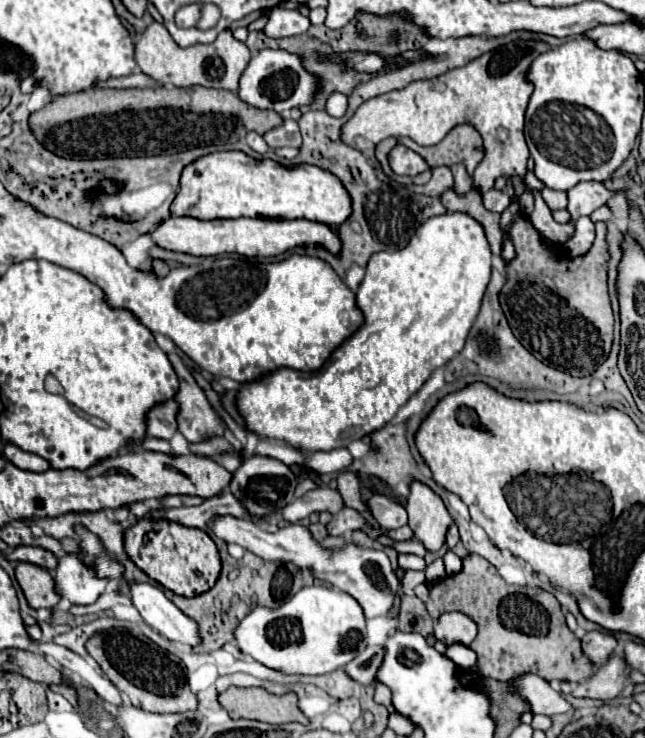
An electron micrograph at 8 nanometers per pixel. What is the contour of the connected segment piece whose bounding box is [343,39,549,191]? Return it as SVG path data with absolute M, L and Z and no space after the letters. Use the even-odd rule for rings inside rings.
M529 39L519 45L507 43L495 51L483 53L463 67L447 71L445 75L413 81L403 89L373 97L357 109L351 121L347 121L343 127L343 141L355 145L357 137L365 137L371 145L377 145L387 137L409 137L419 145L435 145L453 127L469 123L481 133L485 147L485 167L477 167L473 173L475 187L479 191L487 191L501 175L523 177L529 159L529 149L523 137L523 115L533 93L527 71L537 55L547 49L549 45L541 39ZM499 129L507 131L507 141L491 141L495 133L501 133Z

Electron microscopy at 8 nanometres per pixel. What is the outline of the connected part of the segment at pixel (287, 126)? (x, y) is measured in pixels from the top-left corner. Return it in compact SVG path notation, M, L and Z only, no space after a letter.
M285 119L283 125L267 131L263 137L271 149L301 147L301 133L299 133L297 121L293 121L293 119Z

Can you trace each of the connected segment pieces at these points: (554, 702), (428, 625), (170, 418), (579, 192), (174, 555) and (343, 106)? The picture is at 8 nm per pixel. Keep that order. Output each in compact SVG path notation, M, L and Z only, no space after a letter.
M523 675L519 681L513 681L513 685L519 689L521 697L531 703L531 713L555 715L571 711L571 703L565 701L563 693L555 691L551 683L539 675Z
M403 595L401 597L399 631L419 633L423 637L427 637L427 635L433 633L433 619L427 613L425 603L417 595Z
M173 399L151 409L151 413L147 415L149 419L147 435L159 439L171 439L177 433L177 413L179 413L179 403L175 403Z
M581 181L569 191L567 211L571 213L571 219L577 219L581 215L591 215L597 207L605 205L607 199L613 195L617 195L617 191L607 189L599 181Z
M143 517L137 525L127 529L125 551L151 579L183 597L195 597L209 591L221 573L221 559L213 539L201 529L191 529L173 521Z
M333 93L327 101L327 113L331 117L343 117L347 111L347 97L341 93Z

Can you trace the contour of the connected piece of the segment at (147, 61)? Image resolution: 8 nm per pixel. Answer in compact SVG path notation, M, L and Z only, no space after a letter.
M153 23L147 27L147 31L141 35L141 39L135 45L135 59L141 71L161 85L173 85L173 87L217 87L227 91L239 91L239 79L245 71L251 53L245 43L237 41L229 29L217 35L217 39L209 45L193 45L181 49L169 35L169 31L161 23Z

